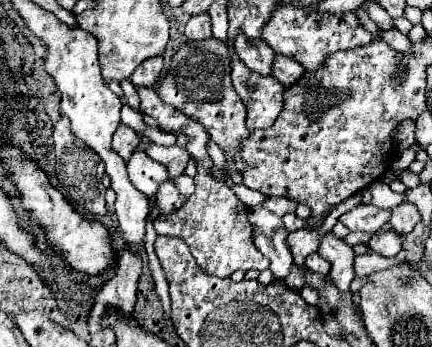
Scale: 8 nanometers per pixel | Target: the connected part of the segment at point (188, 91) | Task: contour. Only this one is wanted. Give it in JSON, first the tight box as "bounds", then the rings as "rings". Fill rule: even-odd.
{"bounds":[156,37,250,171],"rings":[[[214,37],[202,43],[184,43],[172,57],[170,69],[156,91],[164,103],[200,121],[206,127],[212,141],[232,157],[238,171],[246,169],[246,161],[240,155],[240,145],[242,139],[250,135],[250,131],[246,127],[246,107],[230,81],[230,59],[226,43]]]}

